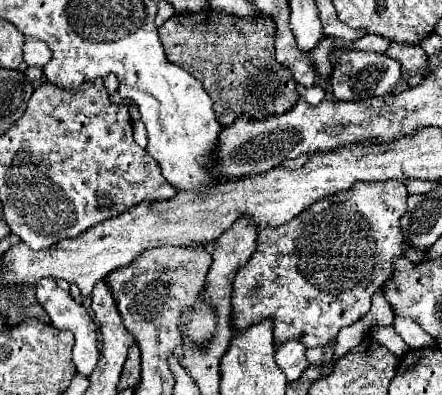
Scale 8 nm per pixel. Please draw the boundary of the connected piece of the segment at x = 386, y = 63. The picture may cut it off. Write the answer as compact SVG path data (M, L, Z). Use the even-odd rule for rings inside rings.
M349 51L337 59L331 73L331 93L337 101L361 101L369 97L383 97L391 93L393 85L401 79L401 65L385 53Z

